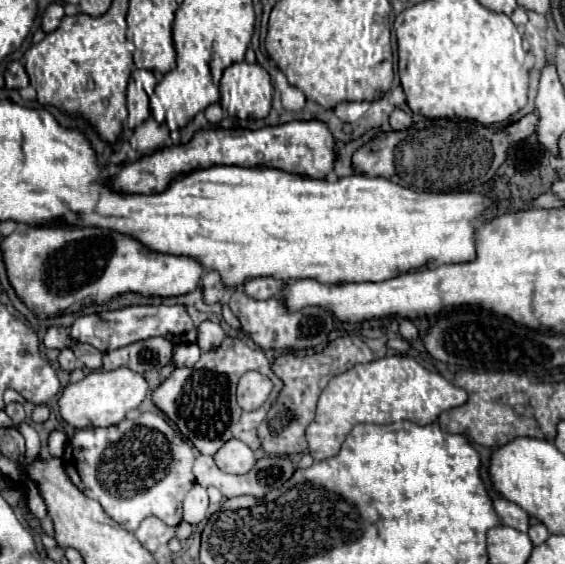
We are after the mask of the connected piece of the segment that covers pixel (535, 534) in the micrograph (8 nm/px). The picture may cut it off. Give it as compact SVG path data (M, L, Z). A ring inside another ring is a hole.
M533 523L529 527L529 533L527 535L529 535L529 539L531 539L533 545L541 545L549 537L549 531L547 531L547 527L543 523Z

